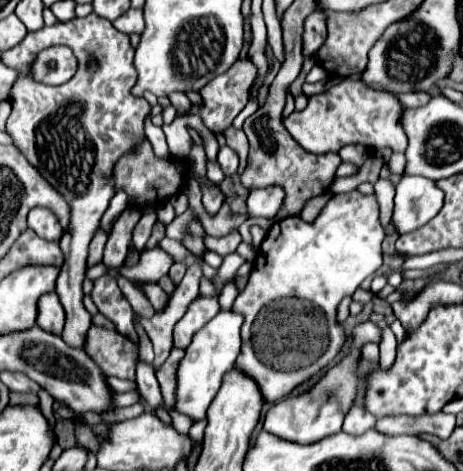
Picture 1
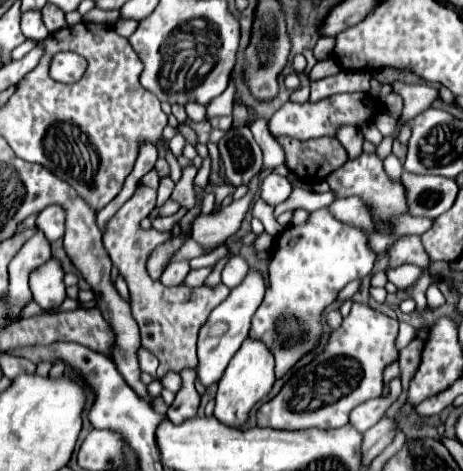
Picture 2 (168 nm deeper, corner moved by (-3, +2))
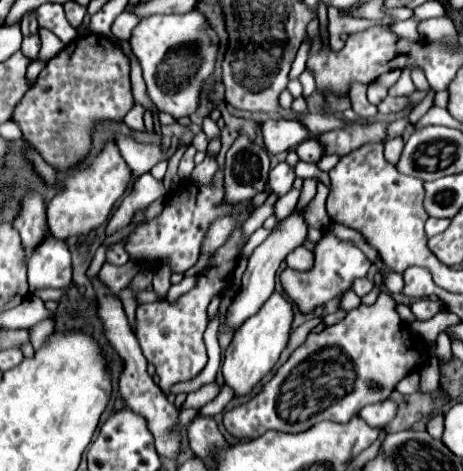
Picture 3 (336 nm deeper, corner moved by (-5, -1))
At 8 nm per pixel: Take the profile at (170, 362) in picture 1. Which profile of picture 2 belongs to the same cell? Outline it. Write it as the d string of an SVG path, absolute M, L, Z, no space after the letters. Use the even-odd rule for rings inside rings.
M186 370L180 374L184 380L182 390L176 394L172 406L168 408L168 416L174 424L182 424L190 418L196 418L198 406L200 406L200 394L194 388L194 380L196 380L196 372L194 370Z

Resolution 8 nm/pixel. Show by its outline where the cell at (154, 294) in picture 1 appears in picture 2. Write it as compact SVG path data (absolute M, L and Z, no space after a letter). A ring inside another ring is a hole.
M138 184L136 192L130 200L124 202L124 206L106 222L104 228L104 248L110 254L114 266L118 266L120 274L126 278L130 288L130 308L132 316L140 326L142 346L160 360L158 366L158 380L164 378L166 372L182 372L184 368L196 368L198 356L196 356L196 338L198 330L206 324L208 314L228 296L228 288L188 288L188 286L162 286L154 282L146 272L146 258L148 254L162 244L162 232L156 230L142 230L140 220L136 216L136 206L130 208L130 202L136 202L136 198L152 198L152 188Z

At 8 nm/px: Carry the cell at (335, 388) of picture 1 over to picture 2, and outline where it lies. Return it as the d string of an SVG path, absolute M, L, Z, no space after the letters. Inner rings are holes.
M352 304L350 314L342 326L330 334L324 350L316 354L308 366L300 368L272 400L258 408L256 424L278 430L304 430L314 426L340 428L348 424L352 408L382 394L384 368L398 360L396 334L392 318L366 304Z

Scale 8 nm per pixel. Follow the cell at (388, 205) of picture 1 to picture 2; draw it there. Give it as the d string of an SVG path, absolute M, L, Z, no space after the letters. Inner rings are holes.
M388 154L388 156L384 158L384 170L388 172L388 176L390 176L392 180L396 180L396 178L402 174L402 164L400 164L400 160L398 160L394 154Z

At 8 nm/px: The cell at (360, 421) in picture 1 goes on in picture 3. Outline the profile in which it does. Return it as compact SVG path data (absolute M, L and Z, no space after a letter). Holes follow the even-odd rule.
M386 399L382 403L376 403L376 405L366 405L360 413L358 413L370 427L384 427L388 425L394 415L396 415L396 403Z

